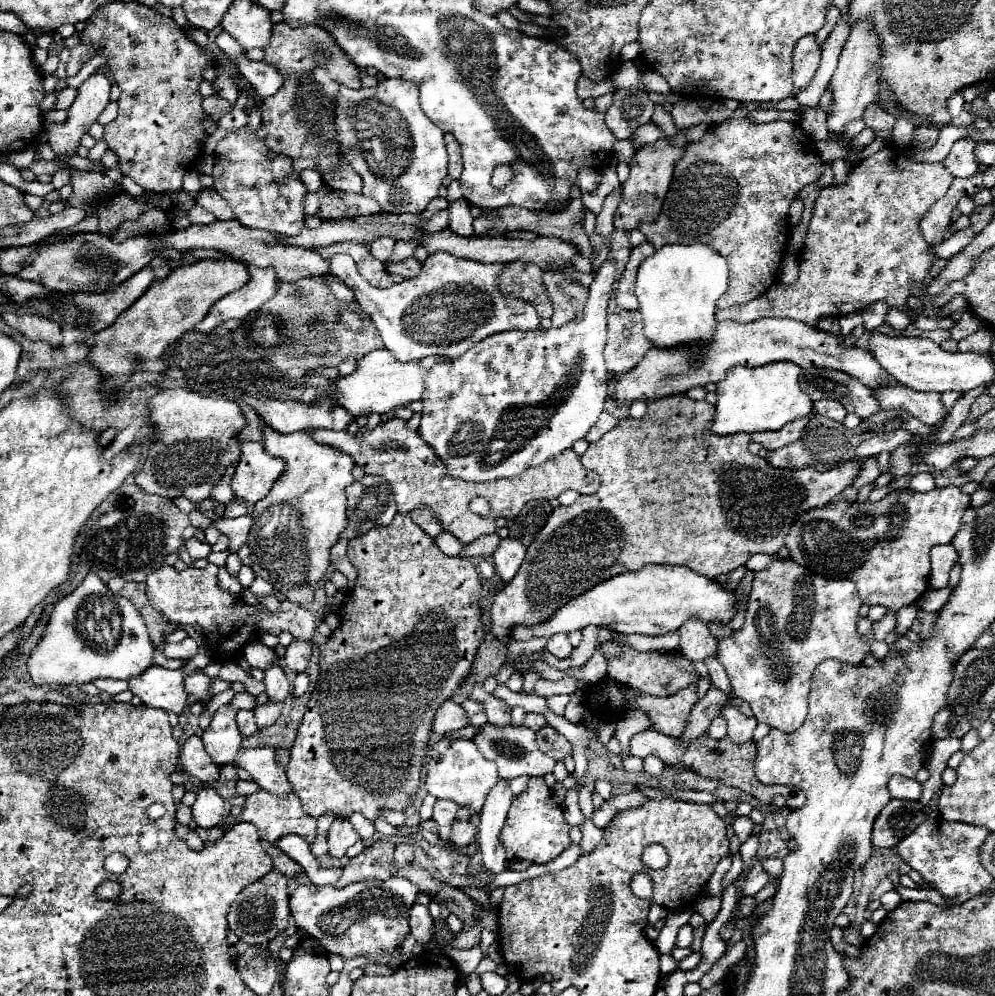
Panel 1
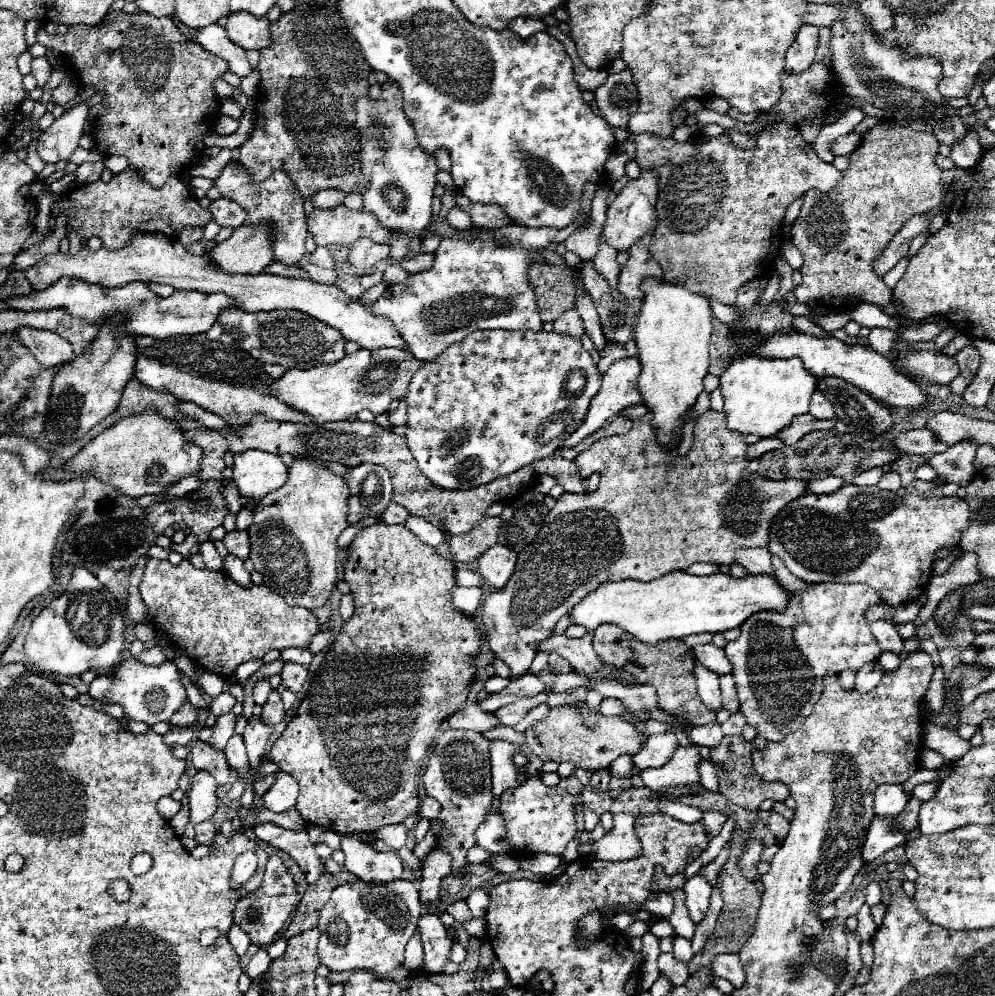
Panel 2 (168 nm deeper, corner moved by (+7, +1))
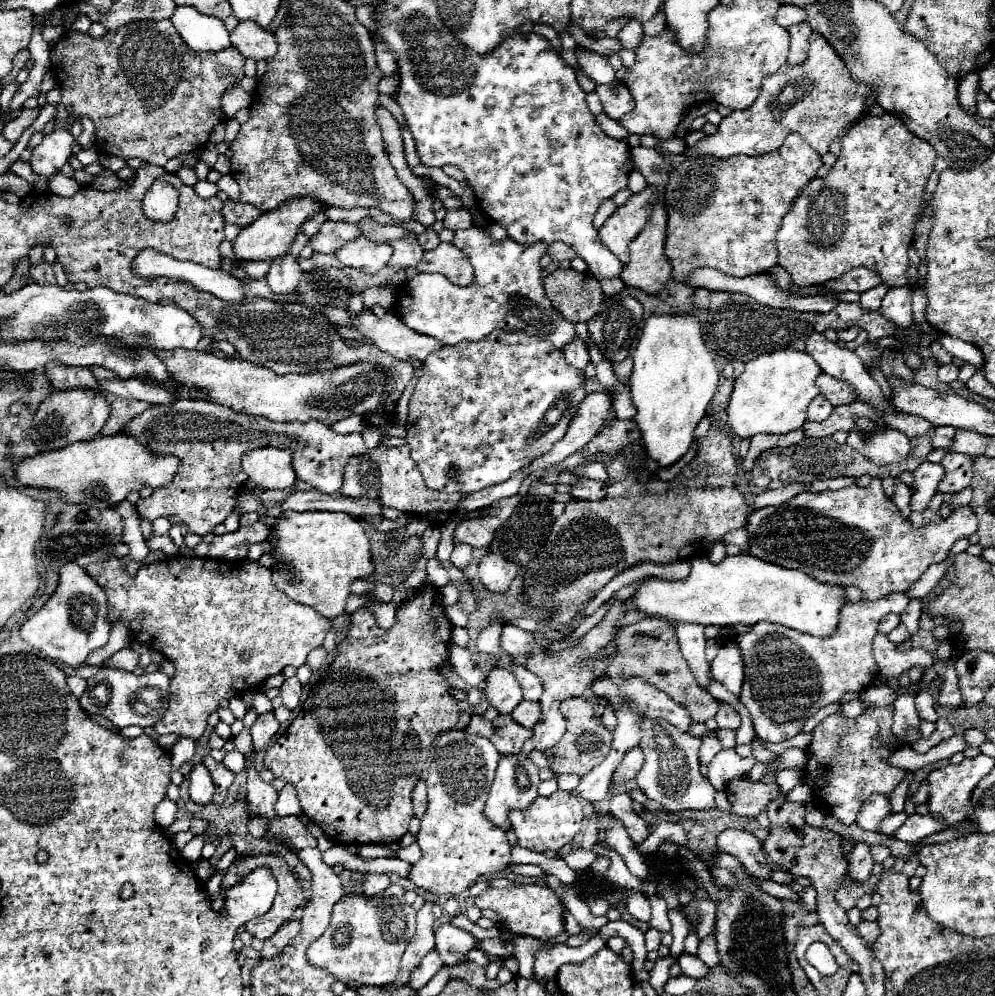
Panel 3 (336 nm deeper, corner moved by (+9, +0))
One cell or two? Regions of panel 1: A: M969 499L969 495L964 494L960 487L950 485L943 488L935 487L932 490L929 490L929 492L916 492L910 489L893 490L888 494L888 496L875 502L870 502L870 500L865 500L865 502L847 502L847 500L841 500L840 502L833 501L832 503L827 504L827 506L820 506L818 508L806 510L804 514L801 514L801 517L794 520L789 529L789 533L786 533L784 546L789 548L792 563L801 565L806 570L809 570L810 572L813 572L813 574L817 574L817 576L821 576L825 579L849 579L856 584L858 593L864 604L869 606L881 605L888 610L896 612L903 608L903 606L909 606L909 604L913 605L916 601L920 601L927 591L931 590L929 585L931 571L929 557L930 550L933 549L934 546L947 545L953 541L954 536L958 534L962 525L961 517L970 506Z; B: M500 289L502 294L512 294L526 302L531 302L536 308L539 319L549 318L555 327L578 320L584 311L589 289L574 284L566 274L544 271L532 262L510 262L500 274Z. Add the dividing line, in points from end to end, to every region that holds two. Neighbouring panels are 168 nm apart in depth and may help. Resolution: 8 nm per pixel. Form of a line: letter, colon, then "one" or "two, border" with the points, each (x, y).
A: one
B: two, border (545, 271), (543, 283), (553, 308), (550, 318)

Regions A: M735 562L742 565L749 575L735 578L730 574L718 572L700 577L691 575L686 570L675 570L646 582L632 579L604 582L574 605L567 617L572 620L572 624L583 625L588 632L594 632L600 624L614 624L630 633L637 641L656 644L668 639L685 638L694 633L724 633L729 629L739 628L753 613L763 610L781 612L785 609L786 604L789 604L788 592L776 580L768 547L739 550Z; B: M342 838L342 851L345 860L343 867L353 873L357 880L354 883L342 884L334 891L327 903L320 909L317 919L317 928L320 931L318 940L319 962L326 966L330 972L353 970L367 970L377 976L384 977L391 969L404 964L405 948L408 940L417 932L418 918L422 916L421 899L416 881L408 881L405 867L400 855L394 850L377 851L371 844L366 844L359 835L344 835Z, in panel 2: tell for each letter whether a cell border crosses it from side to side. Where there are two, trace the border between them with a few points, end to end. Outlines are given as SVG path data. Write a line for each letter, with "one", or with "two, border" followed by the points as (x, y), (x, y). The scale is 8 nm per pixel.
A: two, border (749, 574), (768, 574), (775, 580)
B: two, border (404, 876), (389, 881), (357, 880)

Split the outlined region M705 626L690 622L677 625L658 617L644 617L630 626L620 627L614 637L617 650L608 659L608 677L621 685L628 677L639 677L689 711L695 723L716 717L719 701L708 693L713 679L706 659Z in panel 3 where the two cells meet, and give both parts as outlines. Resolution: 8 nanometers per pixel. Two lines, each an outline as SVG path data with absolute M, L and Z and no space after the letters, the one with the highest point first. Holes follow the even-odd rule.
M644 617L630 626L620 627L614 637L617 650L608 659L608 677L621 685L628 677L639 677L689 711L695 723L716 717L719 701L703 690L693 677L677 641L673 624L658 617Z
M681 622L673 625L677 641L685 661L688 661L689 670L696 678L703 690L708 690L713 679L711 665L706 659L706 642L704 635L705 626L690 622Z

